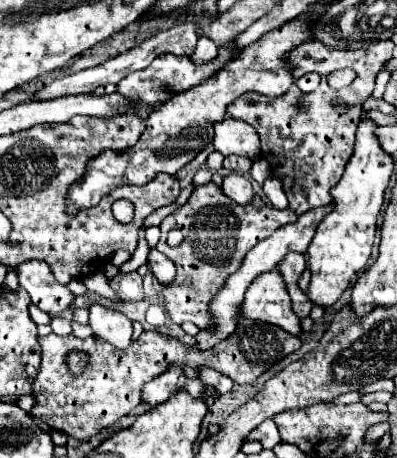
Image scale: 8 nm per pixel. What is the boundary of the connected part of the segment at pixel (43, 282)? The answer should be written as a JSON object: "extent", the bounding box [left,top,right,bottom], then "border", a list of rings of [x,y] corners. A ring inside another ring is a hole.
{"extent":[17,263,75,315],"border":[[[23,263],[23,267],[19,267],[17,273],[19,285],[31,295],[33,305],[37,305],[41,311],[49,315],[59,315],[61,311],[69,309],[75,301],[75,295],[65,285],[55,281],[47,263]]]}

